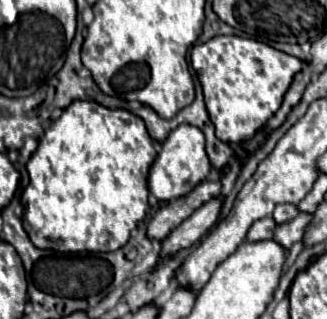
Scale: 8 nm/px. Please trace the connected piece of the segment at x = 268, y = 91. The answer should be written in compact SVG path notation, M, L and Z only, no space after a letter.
M215 36L205 44L195 44L191 64L203 86L207 112L215 124L217 138L223 142L245 142L253 138L281 108L283 94L303 66L295 56L241 36Z

